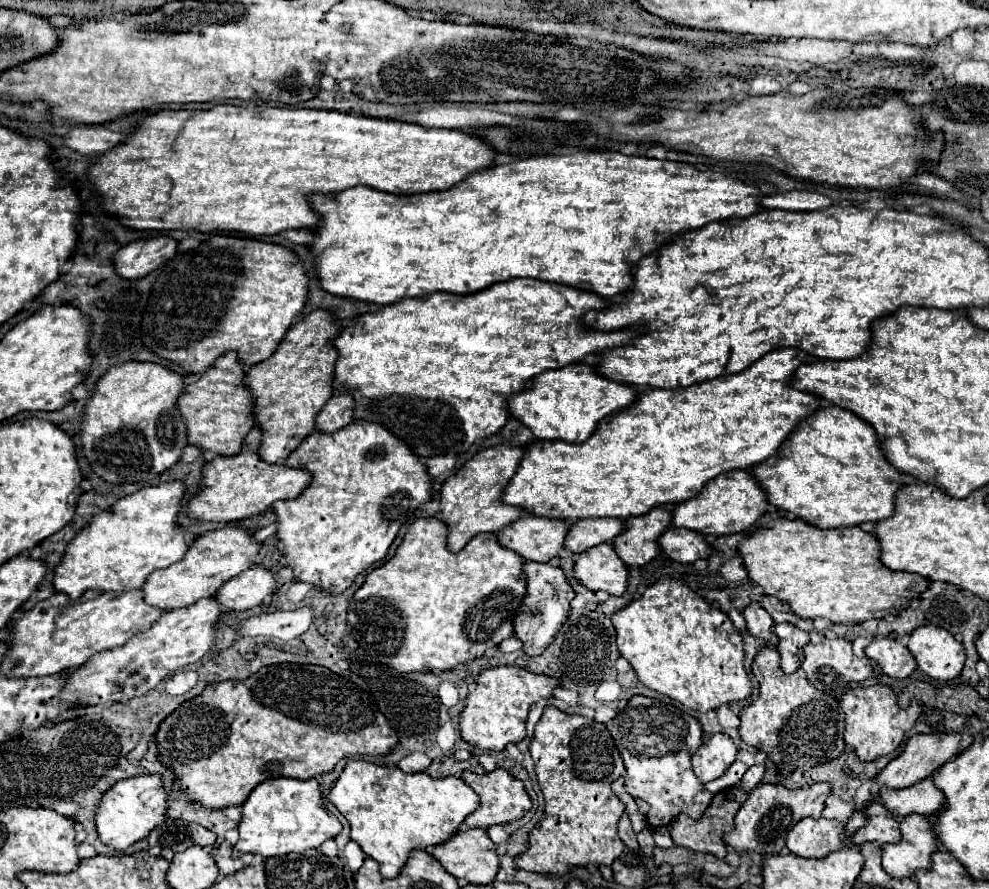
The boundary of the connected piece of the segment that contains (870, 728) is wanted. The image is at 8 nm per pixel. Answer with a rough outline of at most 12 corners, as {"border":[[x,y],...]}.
{"border":[[886,685],[840,701],[844,741],[862,761],[904,741],[920,705],[898,707]]}

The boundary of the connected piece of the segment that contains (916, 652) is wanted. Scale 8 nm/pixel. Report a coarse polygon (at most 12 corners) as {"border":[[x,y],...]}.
{"border":[[936,625],[910,635],[918,667],[936,681],[956,679],[966,651]]}

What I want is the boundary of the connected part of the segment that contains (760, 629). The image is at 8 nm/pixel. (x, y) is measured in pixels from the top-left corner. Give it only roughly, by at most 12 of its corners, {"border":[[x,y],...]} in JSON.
{"border":[[752,601],[744,609],[746,627],[754,637],[776,645],[772,617]]}

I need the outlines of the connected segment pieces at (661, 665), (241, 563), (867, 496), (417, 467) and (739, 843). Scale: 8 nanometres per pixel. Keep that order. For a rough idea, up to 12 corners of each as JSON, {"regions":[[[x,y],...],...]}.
{"regions":[[[680,579],[616,611],[640,683],[702,713],[752,695],[738,629]],[[228,525],[194,539],[142,587],[154,607],[194,605],[256,565],[264,543]],[[822,407],[752,467],[818,529],[896,511],[872,425]],[[384,425],[310,433],[272,505],[298,581],[342,593],[432,499]],[[830,783],[758,785],[724,841],[780,853],[804,817],[822,817]]]}

